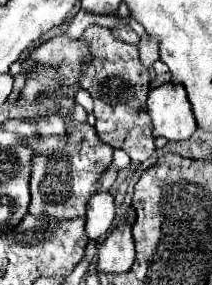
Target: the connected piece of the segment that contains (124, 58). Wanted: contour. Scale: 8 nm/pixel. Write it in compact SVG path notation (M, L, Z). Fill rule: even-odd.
M90 25L82 41L88 45L90 61L82 65L80 87L86 89L94 99L94 117L96 133L100 141L108 143L114 149L122 149L130 155L132 161L146 161L154 155L154 135L150 127L150 117L146 115L146 99L150 91L150 77L146 67L138 59L138 47L124 43L114 37L110 29L100 25Z

